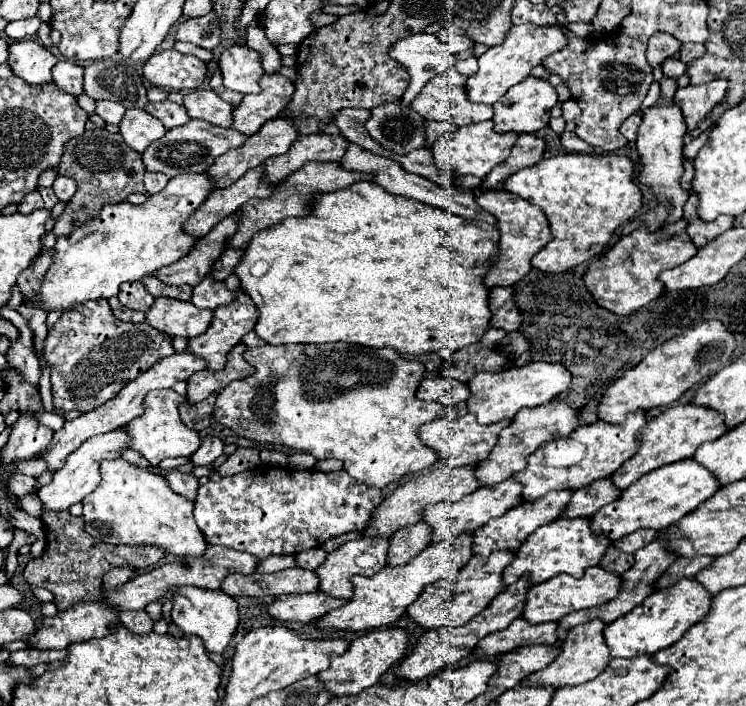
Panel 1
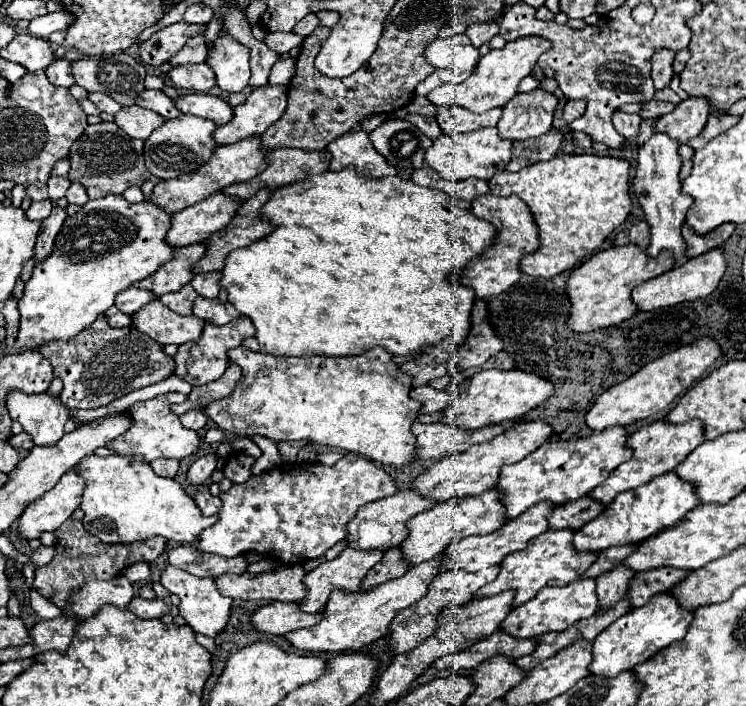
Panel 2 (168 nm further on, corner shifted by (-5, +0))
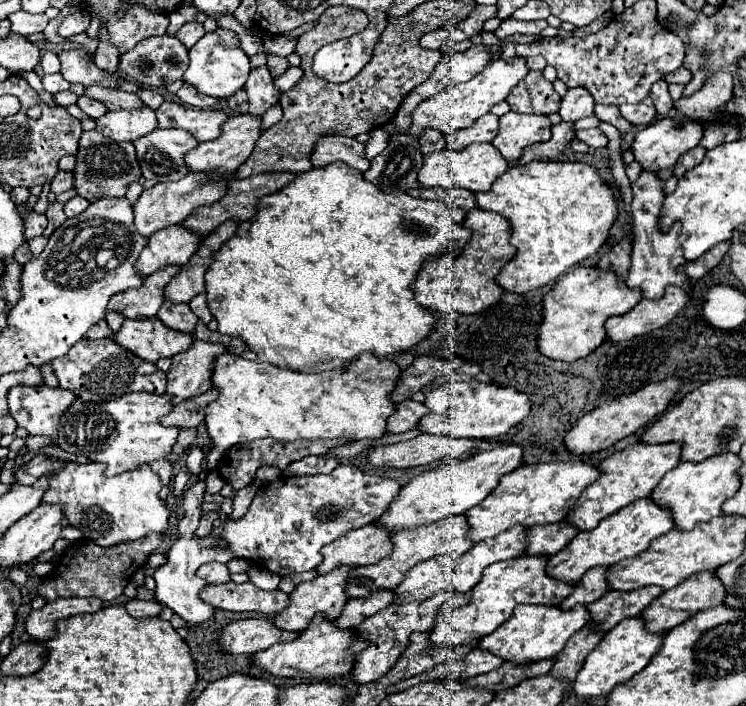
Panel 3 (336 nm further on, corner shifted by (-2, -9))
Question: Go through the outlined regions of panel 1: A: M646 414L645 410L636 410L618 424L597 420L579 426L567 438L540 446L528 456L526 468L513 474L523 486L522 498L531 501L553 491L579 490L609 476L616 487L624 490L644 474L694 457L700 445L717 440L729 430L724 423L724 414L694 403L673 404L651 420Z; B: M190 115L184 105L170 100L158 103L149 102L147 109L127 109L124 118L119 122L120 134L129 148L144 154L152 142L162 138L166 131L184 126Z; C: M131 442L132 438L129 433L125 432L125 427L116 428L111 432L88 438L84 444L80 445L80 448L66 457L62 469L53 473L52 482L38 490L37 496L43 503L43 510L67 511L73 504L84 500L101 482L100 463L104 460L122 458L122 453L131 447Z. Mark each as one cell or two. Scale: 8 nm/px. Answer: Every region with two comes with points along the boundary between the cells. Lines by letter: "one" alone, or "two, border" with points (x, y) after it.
A: two, border (649, 420), (639, 433), (639, 447), (614, 473), (609, 475)
B: two, border (147, 109), (157, 119), (167, 130)
C: one

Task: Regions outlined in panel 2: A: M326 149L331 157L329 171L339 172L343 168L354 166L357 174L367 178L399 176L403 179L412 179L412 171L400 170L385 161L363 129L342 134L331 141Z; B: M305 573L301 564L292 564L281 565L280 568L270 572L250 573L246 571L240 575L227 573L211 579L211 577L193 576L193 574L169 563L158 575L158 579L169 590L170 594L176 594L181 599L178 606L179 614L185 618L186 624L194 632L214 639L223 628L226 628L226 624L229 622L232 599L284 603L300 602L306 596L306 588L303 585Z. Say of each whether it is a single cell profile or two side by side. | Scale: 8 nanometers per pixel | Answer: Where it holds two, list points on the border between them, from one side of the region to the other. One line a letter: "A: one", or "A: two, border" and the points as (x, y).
A: one
B: two, border (214, 579), (214, 584), (218, 591), (232, 598)

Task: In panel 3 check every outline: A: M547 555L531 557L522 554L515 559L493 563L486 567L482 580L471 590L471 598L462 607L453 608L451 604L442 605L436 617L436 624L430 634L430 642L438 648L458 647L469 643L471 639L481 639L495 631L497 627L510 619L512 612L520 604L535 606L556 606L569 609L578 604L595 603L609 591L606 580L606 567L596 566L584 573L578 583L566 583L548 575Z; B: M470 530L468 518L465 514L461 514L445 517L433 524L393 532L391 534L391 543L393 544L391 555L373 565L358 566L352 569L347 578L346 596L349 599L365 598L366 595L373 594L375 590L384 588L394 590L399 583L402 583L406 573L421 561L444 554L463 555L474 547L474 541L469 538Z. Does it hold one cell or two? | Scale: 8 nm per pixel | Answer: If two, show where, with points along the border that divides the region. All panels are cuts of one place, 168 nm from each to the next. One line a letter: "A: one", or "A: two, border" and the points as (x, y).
A: two, border (577, 583), (570, 594), (559, 603), (559, 606)
B: one

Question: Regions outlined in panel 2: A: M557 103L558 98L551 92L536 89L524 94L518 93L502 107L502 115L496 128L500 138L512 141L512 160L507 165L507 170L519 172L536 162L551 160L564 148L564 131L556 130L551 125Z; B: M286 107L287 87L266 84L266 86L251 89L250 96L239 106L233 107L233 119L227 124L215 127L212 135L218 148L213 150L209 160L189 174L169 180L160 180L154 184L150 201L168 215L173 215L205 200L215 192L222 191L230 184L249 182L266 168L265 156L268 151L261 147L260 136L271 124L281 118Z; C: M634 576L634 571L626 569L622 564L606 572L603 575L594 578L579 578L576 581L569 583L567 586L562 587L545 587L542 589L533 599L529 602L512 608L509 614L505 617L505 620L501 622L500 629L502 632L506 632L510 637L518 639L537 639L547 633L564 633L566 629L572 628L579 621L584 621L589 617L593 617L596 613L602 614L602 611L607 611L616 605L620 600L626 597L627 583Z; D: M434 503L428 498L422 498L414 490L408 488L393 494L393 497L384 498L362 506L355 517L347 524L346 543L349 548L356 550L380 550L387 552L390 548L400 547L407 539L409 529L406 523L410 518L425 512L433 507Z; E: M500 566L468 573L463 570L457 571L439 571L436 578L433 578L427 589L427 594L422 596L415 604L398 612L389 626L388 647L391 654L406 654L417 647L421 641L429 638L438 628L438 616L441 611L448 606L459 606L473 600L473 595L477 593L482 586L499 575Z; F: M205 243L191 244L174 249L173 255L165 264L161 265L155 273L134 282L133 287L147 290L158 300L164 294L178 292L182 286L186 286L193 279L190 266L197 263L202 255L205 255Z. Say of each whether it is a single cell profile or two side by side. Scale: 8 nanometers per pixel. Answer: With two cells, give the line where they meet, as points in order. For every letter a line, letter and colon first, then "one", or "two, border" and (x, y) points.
A: two, border (551, 128), (539, 136), (515, 140), (512, 143)
B: two, border (259, 137), (244, 137), (238, 141), (218, 146)
C: two, border (596, 579), (596, 596), (597, 612)
D: one
E: one
F: one

